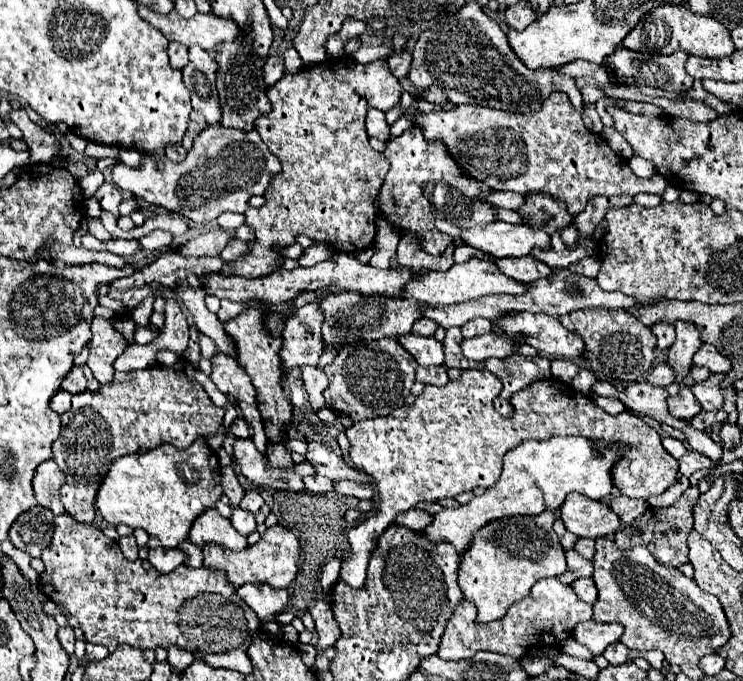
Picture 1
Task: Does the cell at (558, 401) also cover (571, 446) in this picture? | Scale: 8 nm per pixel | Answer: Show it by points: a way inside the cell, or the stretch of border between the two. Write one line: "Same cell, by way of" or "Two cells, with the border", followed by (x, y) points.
Two cells, with the border (528, 440), (544, 441), (550, 439), (552, 436), (577, 436), (584, 437), (585, 439), (591, 441), (604, 441), (611, 444)

